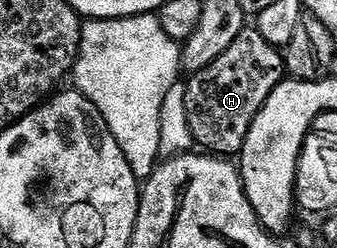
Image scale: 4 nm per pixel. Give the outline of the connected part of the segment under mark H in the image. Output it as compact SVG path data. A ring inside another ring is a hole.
M256 27L246 28L216 63L189 78L186 110L195 142L214 155L241 154L256 115L260 115L274 88L283 81L285 69L283 50L268 43Z

